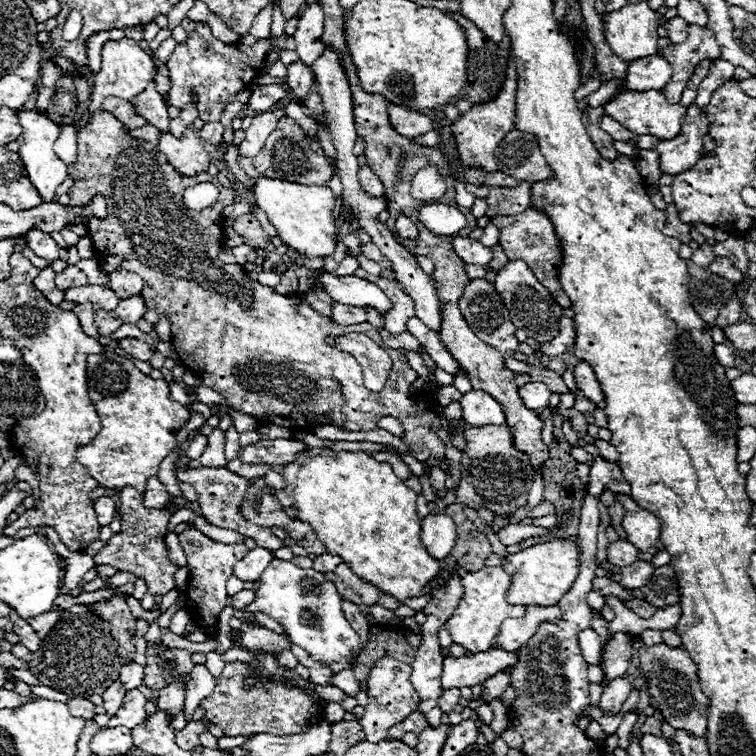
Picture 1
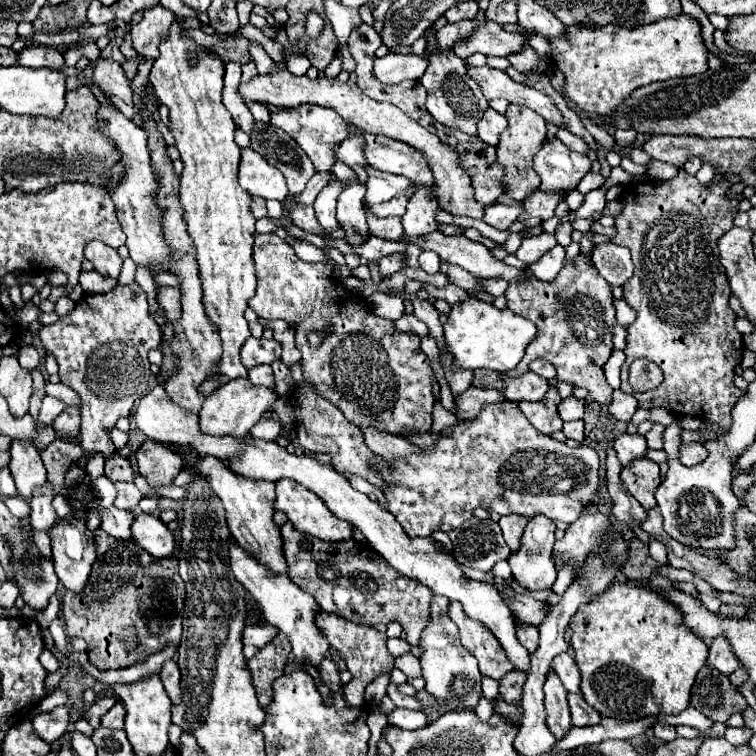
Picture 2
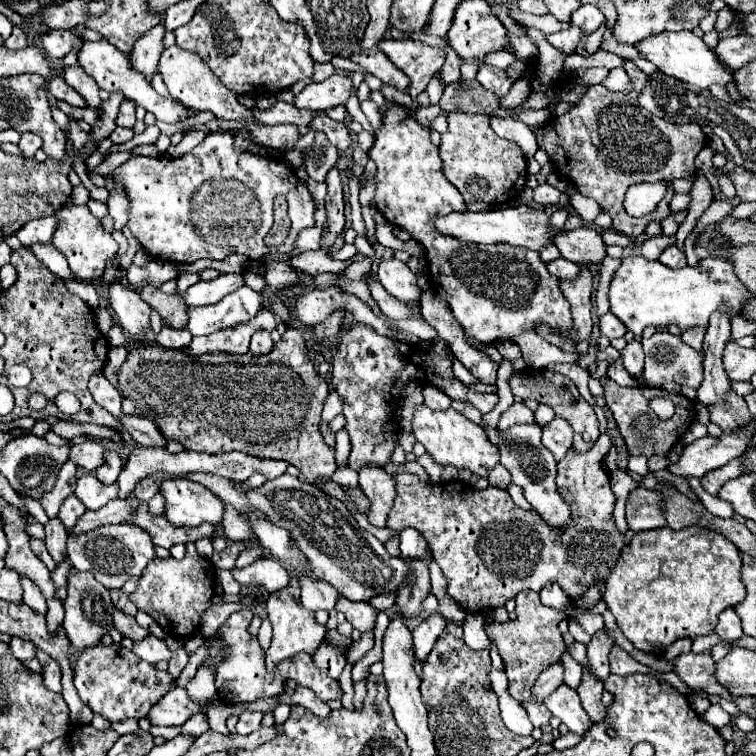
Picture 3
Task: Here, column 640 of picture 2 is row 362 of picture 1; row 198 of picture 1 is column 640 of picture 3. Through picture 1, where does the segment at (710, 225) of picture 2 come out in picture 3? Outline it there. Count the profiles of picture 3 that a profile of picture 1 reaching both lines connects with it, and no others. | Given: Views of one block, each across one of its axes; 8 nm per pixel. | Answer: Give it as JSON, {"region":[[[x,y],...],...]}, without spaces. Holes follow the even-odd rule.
{"region":[[[630,60],[624,62],[624,70],[630,76],[632,82],[632,90],[630,92],[612,92],[602,84],[596,84],[594,90],[586,92],[580,102],[566,114],[552,118],[548,124],[540,126],[536,130],[536,140],[538,140],[538,148],[544,150],[548,154],[548,158],[556,164],[558,174],[562,174],[572,186],[578,188],[578,192],[582,196],[590,196],[594,198],[602,210],[606,214],[610,214],[612,218],[612,228],[620,234],[626,236],[640,236],[644,234],[648,222],[652,220],[664,220],[670,214],[670,200],[672,200],[672,180],[676,178],[690,178],[696,174],[696,166],[694,166],[694,158],[698,156],[698,152],[706,146],[706,134],[700,130],[700,126],[696,122],[688,122],[688,124],[670,124],[662,118],[652,116],[650,112],[644,112],[638,106],[638,94],[642,92],[644,84],[648,82],[648,76],[638,70]],[[638,182],[662,182],[666,184],[666,196],[662,198],[662,202],[648,214],[642,218],[630,218],[624,210],[624,194],[628,190],[628,186],[638,184]]]}

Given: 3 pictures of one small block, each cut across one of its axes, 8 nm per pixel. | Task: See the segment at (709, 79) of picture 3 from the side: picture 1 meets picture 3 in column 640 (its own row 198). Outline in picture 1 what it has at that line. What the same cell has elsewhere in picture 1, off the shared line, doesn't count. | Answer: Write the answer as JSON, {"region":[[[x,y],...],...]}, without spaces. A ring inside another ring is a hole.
{"region":[[[20,110],[20,126],[22,126],[22,136],[20,136],[20,158],[24,162],[24,168],[28,172],[30,182],[34,184],[34,188],[38,190],[42,202],[52,202],[56,188],[66,180],[68,176],[68,166],[54,154],[52,146],[60,136],[60,128],[50,122],[44,114],[38,112],[30,112],[30,110]]]}

